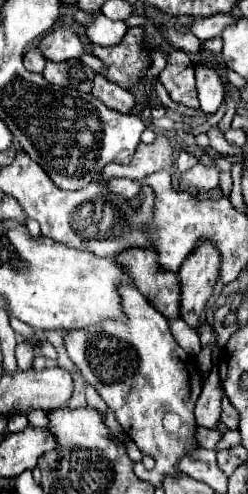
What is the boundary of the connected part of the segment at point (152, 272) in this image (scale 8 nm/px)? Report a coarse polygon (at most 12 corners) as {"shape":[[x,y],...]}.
{"shape":[[152,249],[114,257],[134,287],[166,317],[178,315],[178,275]]}

